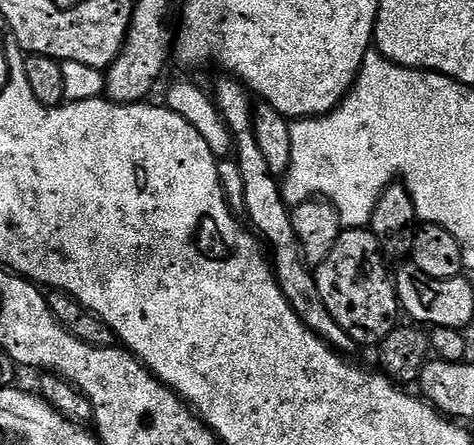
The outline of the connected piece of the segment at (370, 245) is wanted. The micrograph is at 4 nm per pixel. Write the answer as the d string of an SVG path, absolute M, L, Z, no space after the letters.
M346 228L314 274L324 308L332 312L332 320L336 320L336 324L362 348L377 347L400 322L398 292L394 289L392 274L386 271L386 265L388 262L381 245L369 228Z

